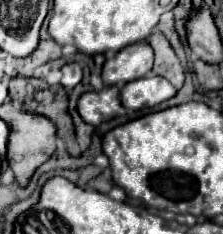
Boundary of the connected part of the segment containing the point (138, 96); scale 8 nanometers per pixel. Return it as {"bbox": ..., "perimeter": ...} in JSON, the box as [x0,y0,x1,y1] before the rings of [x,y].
{"bbox":[120,76,176,110],"perimeter":[[[150,76],[150,78],[128,82],[120,92],[120,100],[130,110],[144,110],[170,100],[174,94],[176,90],[166,78]]]}

